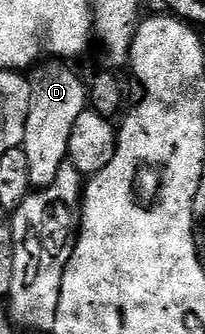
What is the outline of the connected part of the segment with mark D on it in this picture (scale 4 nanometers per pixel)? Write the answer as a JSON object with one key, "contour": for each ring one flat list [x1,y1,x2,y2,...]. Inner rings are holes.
{"contour":[[41,61,30,74,32,95,30,112,26,116,26,136,22,148,30,164,30,184,34,188,54,184,54,176,58,176,60,169,66,165,74,120,78,120,78,116,82,116,82,112,89,105,89,91,86,89,85,80,83,82,68,67,71,65,67,61,48,61,52,62]]}

